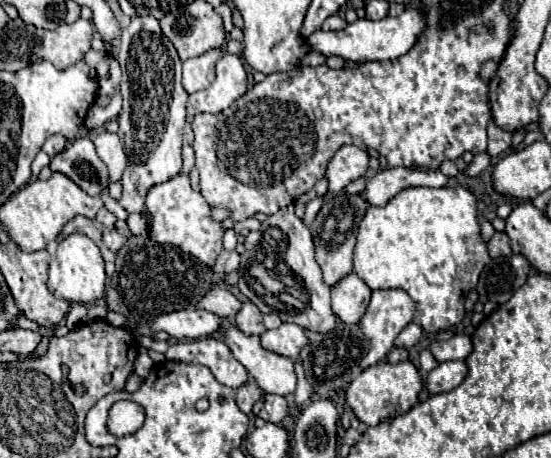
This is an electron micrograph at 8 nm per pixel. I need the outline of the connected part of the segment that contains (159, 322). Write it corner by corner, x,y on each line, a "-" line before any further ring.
181,309
161,313
151,321
151,331
165,331
175,339
201,339
221,327
221,319
215,313
201,309

